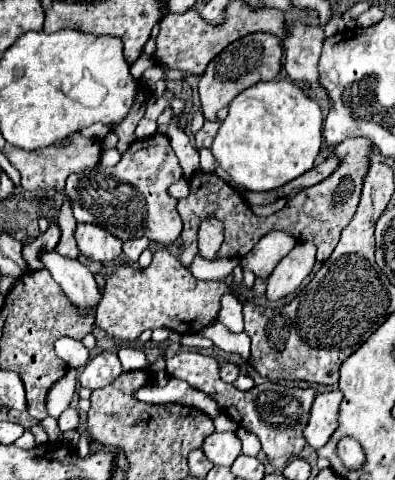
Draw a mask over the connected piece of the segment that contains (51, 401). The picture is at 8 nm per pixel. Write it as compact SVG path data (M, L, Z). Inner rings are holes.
M72 368L64 374L64 378L60 378L48 392L48 400L46 400L46 408L48 408L48 416L56 418L64 412L64 408L70 406L72 400L72 392L76 390L76 376L78 372Z

